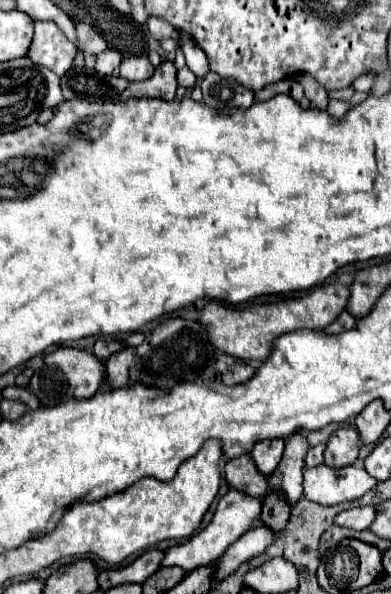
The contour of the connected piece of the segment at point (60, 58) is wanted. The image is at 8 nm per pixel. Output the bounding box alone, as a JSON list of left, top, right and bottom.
[26,21,76,77]

